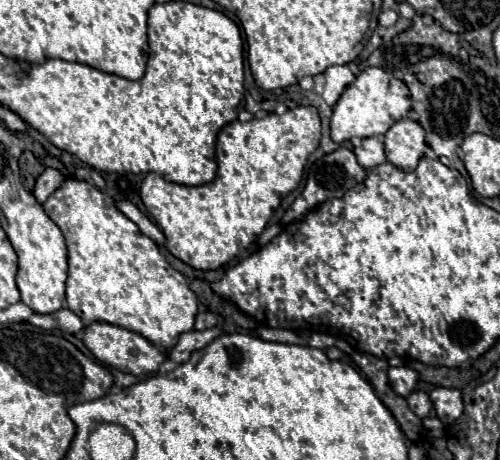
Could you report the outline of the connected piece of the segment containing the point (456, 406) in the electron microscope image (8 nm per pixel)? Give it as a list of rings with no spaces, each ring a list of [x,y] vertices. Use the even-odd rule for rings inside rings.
[[[436,387],[430,393],[430,399],[434,403],[434,411],[438,415],[438,419],[444,425],[452,425],[464,411],[464,403],[462,403],[462,393],[458,389],[444,389],[444,387]]]

